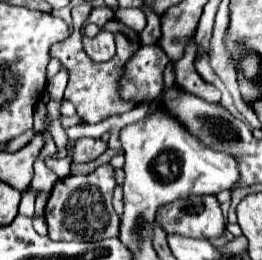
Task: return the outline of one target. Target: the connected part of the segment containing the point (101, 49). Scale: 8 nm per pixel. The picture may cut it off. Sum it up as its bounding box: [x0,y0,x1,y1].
[82,32,114,62]

